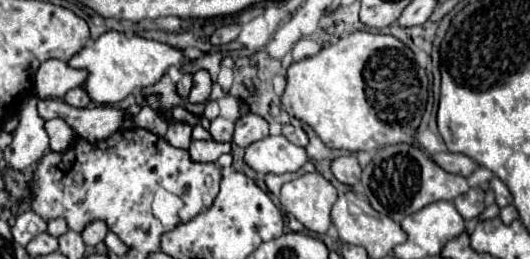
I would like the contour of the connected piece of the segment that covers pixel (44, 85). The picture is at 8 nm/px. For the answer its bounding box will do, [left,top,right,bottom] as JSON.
[36,59,88,99]

